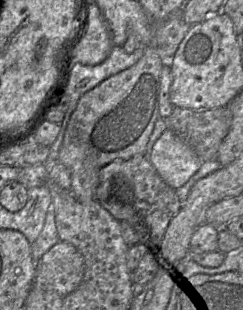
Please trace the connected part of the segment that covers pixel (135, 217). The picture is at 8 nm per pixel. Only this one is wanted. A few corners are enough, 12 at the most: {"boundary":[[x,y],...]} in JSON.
{"boundary":[[148,155],[100,169],[95,200],[156,250],[182,206]]}

